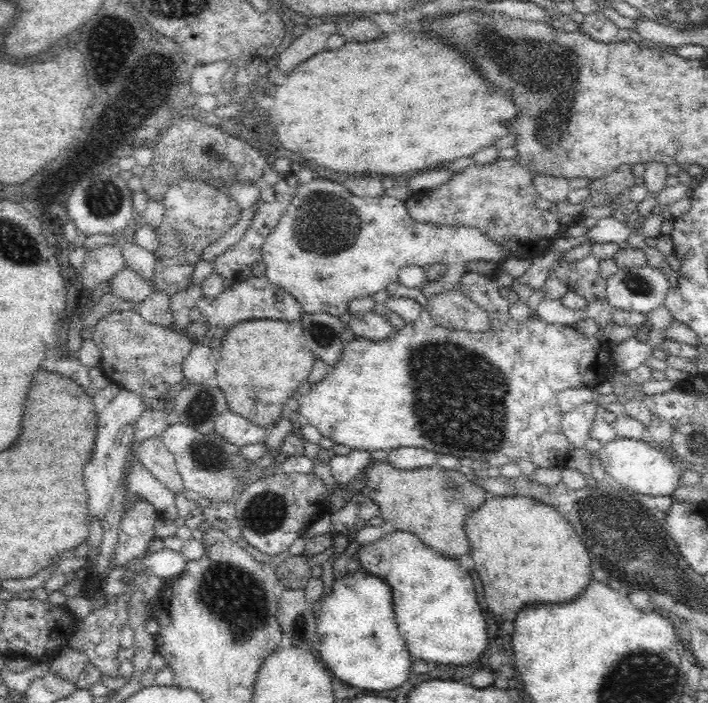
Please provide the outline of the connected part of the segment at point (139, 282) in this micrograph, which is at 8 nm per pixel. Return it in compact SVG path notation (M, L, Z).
M125 267L111 278L111 293L129 302L142 302L155 292L152 281Z

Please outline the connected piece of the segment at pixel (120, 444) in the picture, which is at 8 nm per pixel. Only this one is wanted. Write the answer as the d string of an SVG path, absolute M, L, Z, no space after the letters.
M119 387L119 393L102 411L97 412L97 436L94 442L94 452L90 462L84 468L84 484L88 490L88 510L92 520L97 518L103 523L106 513L110 510L114 492L122 478L127 450L133 439L138 418L147 409L144 407L144 398L140 393L128 391L126 387Z

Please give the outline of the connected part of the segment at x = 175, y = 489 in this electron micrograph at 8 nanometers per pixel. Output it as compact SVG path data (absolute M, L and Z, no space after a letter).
M156 435L144 440L134 450L139 461L159 480L170 492L175 495L182 493L184 481L178 471L174 455L166 448L161 435Z

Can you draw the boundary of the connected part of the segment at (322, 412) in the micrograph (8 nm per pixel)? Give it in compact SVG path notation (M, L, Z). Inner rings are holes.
M430 264L423 268L424 277L426 277L425 284L420 288L408 288L399 283L390 284L387 287L387 292L390 297L394 298L410 298L416 300L423 308L421 317L414 323L406 323L404 328L395 331L392 337L384 340L371 341L362 337L356 336L350 342L344 342L342 348L342 356L338 358L338 362L334 366L330 366L326 377L321 382L315 385L310 385L302 390L301 396L297 399L298 414L303 423L310 423L322 433L322 436L331 438L336 444L344 444L353 449L360 450L385 450L391 451L400 447L416 447L423 448L437 452L438 454L450 454L456 458L471 458L472 460L481 460L485 466L501 467L504 464L513 462L513 460L530 460L540 468L554 468L565 466L568 460L568 454L574 450L574 445L570 443L567 436L561 429L561 418L563 412L558 406L556 400L557 394L561 390L570 388L594 387L606 382L613 375L612 367L612 348L605 339L598 340L593 335L586 337L581 334L574 325L563 325L561 323L549 323L540 318L528 318L527 321L514 321L509 316L509 303L507 298L503 298L499 293L497 282L493 277L486 277L478 273L466 273L462 277L459 285L462 293L466 298L470 298L472 302L476 302L481 310L484 310L490 315L490 330L488 332L468 332L468 331L454 331L451 328L439 327L431 318L430 312L427 311L427 301L429 298L425 296L422 289L426 288L428 284L436 282L442 276L447 268L442 264Z

